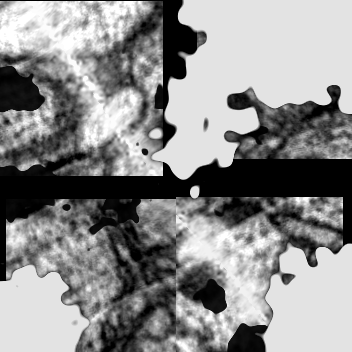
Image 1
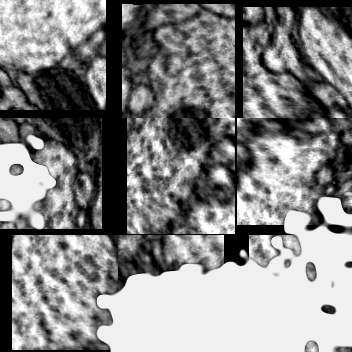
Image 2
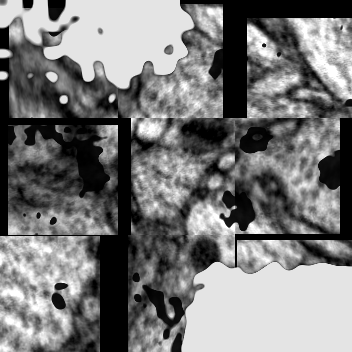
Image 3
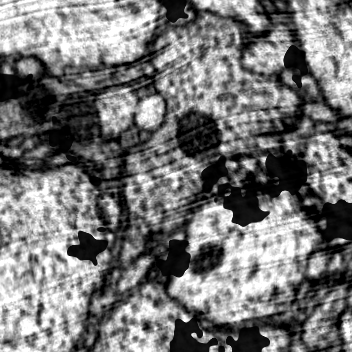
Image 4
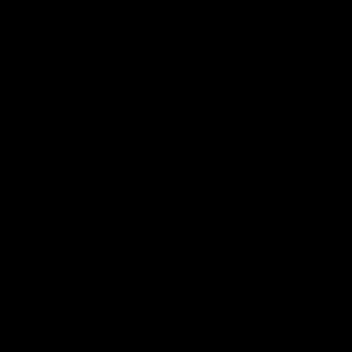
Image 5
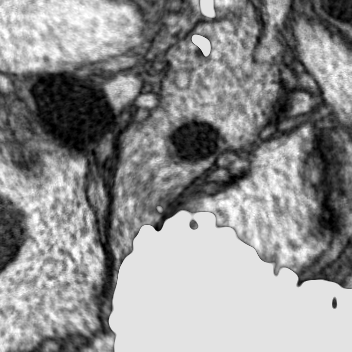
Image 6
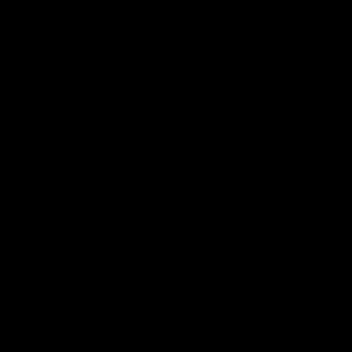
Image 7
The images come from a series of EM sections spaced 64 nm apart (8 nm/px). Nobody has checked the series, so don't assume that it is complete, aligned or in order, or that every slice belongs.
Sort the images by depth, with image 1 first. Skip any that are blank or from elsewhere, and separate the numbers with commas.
1, 3, 4, 2, 6

